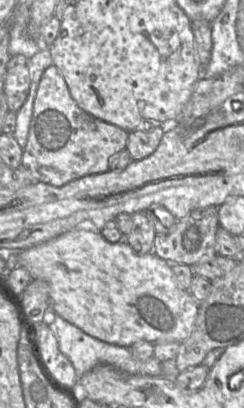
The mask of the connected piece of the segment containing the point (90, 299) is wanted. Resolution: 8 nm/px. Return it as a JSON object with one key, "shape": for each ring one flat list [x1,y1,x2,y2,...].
{"shape":[[74,228,45,243,18,252,16,254,16,263,18,266,24,267,30,273,32,280,43,280,49,285,50,309,54,313,58,314,71,324,77,326,85,333,101,341,124,347,130,347,132,344,141,340,151,343,177,342,180,344,190,336,195,325,199,303,189,291,183,289,179,285,176,280,176,276,172,271,172,264,159,258,153,252,147,254,136,253,125,240,117,243,110,243,103,238,100,231]]}

